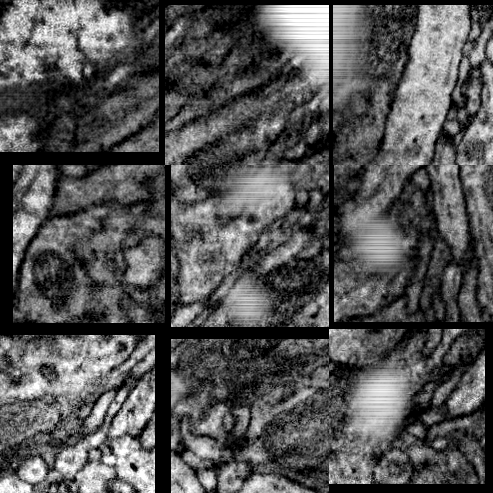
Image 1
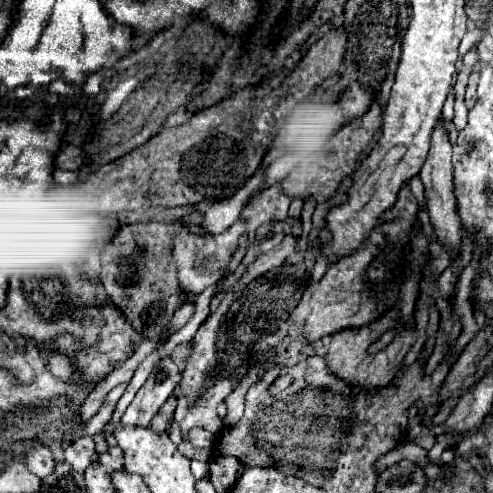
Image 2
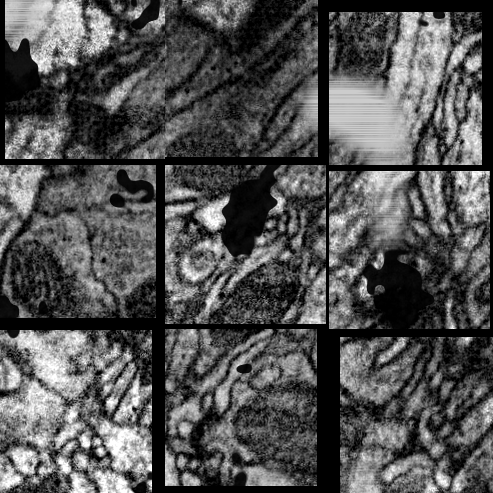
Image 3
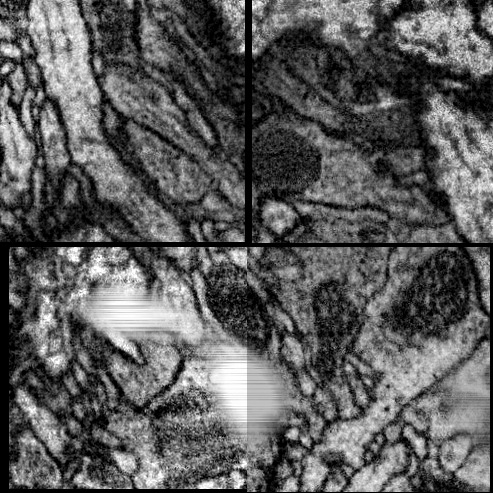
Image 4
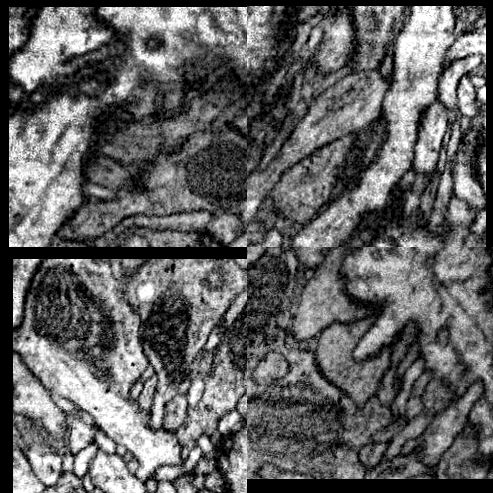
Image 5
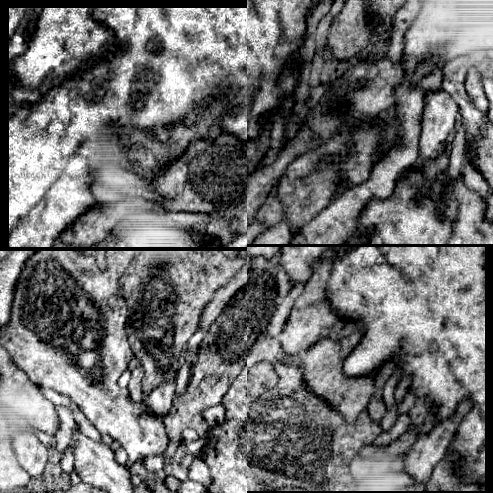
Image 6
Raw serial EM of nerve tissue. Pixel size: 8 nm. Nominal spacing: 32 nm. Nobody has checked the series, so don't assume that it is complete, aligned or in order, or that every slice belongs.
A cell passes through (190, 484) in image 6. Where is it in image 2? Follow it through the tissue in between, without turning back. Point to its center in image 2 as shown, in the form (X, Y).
(206, 489)

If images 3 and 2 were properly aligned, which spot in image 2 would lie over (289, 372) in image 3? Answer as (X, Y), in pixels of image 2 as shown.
(301, 380)

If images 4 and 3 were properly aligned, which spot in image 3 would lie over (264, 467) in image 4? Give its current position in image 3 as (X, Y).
(212, 461)

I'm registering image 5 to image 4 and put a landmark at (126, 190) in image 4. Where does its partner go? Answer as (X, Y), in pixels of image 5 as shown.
(357, 200)

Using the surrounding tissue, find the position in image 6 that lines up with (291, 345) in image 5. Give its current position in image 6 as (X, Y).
(283, 356)

